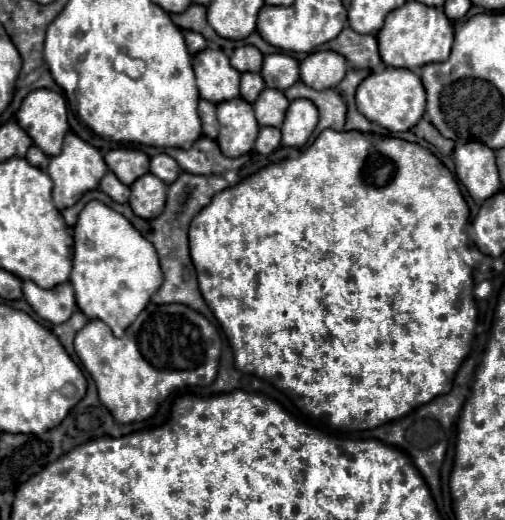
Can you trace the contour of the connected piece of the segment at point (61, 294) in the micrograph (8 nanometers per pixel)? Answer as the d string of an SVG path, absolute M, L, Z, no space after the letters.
M23 282L23 298L35 310L35 314L51 324L63 324L77 310L75 292L69 282L63 282L51 290L39 288L35 282Z

